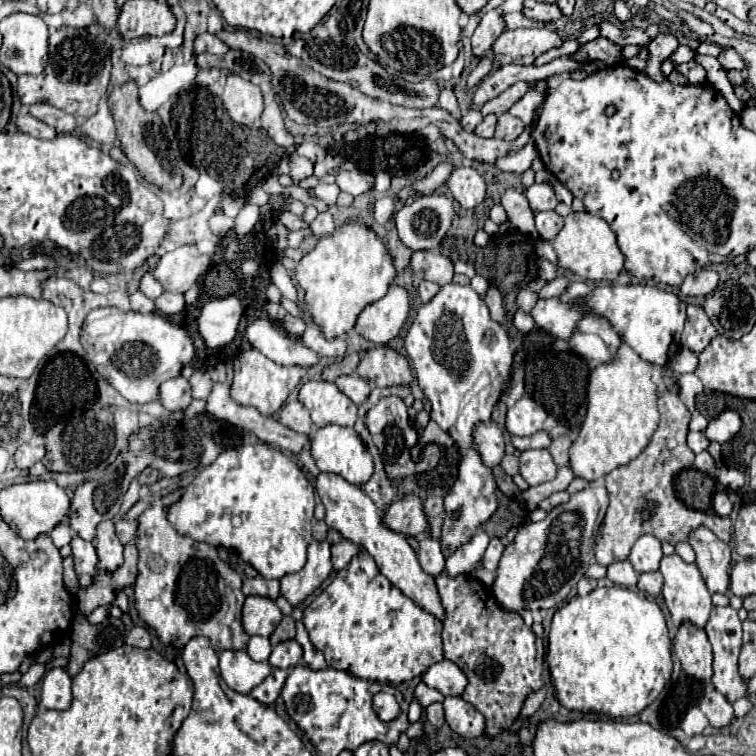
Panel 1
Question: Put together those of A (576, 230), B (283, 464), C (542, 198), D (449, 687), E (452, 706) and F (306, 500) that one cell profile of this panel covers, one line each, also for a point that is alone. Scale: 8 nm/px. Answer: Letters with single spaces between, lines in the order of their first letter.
A
B F
C
D
E

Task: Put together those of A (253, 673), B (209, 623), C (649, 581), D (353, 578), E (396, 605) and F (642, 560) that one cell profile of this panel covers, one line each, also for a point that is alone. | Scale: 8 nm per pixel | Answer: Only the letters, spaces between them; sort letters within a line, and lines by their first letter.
A
B
C
D E
F

